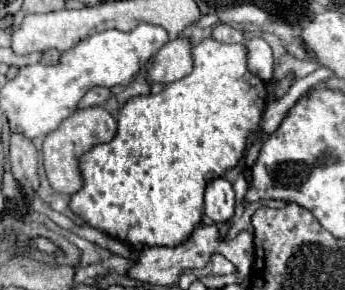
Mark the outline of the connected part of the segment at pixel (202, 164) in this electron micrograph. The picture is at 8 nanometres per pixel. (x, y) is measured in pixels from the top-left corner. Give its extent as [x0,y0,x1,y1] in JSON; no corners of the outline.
[71,38,267,250]

